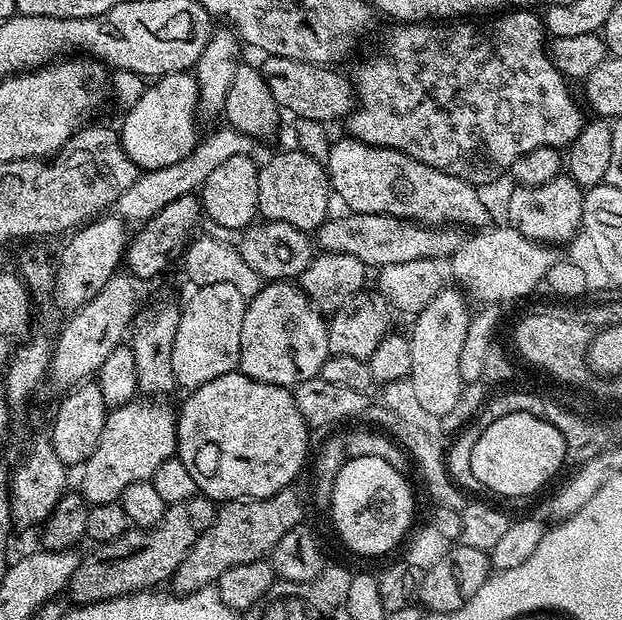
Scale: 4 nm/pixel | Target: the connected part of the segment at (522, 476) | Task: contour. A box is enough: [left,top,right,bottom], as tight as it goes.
[470,412,564,497]

